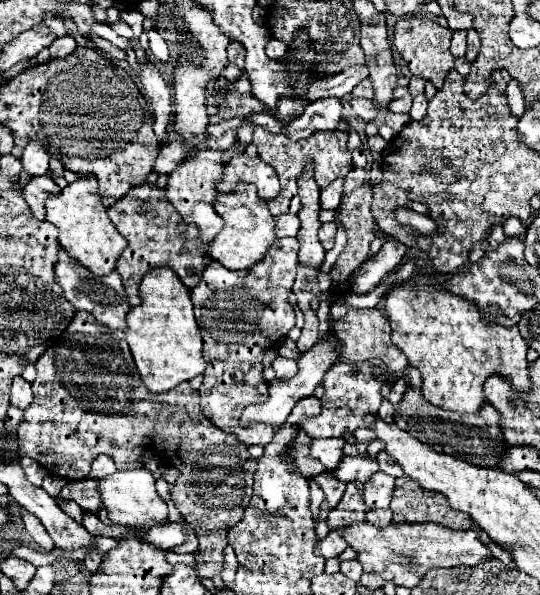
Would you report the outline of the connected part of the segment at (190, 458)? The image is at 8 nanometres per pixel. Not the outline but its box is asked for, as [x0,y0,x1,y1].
[17,310,257,574]

